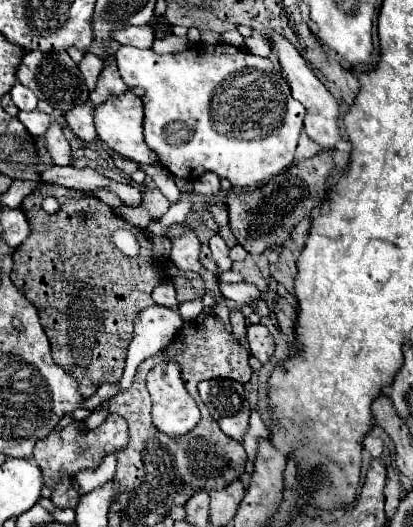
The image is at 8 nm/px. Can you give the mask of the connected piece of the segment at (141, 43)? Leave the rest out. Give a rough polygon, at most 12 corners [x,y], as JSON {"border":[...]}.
{"border":[[143,27],[117,29],[113,37],[119,45],[149,49],[153,29]]}

